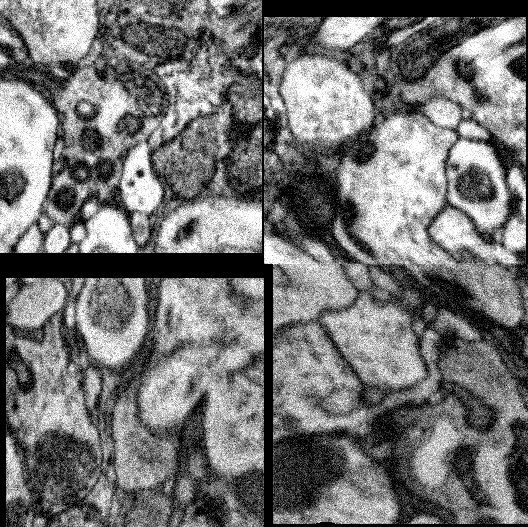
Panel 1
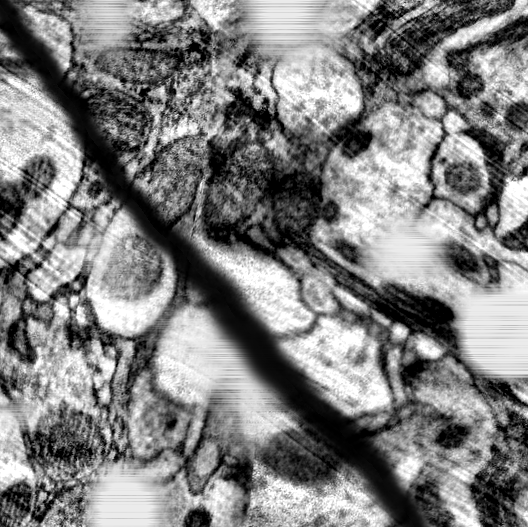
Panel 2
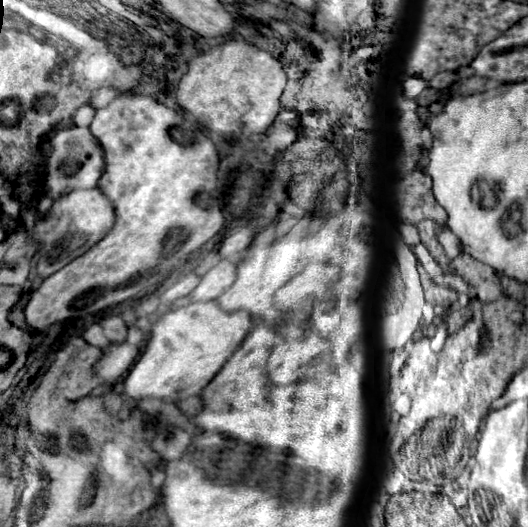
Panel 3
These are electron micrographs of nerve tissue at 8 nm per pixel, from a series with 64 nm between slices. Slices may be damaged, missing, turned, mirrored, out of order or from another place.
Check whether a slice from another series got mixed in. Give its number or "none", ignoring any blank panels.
none

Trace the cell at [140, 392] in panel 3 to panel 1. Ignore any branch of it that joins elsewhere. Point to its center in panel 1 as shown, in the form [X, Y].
[378, 340]

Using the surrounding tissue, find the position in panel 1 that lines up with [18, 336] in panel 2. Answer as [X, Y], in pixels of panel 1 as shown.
[13, 358]

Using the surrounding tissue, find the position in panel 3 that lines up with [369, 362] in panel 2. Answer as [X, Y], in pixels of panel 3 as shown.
[153, 345]

